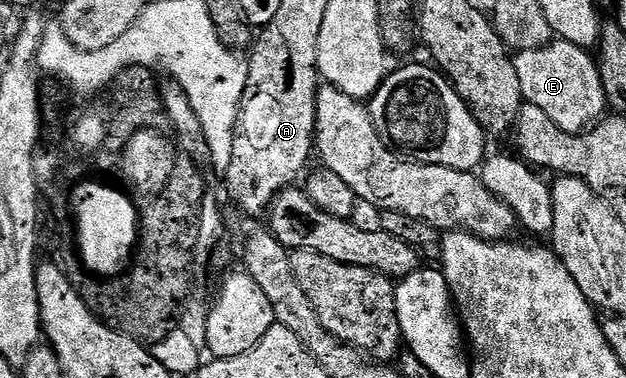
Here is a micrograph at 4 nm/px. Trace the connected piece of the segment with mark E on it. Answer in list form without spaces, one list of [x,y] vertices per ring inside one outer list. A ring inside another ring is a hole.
[[[552,40],[548,46],[536,50],[518,51],[514,60],[524,99],[530,105],[541,108],[541,112],[545,112],[557,128],[570,134],[582,134],[608,113],[598,61],[577,44]]]

